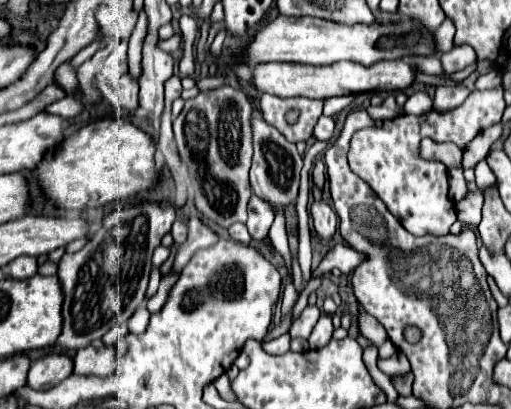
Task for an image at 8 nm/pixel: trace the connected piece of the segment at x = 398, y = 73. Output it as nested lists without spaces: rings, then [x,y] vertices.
[[[340,61],[326,67],[316,65],[296,65],[296,63],[260,63],[252,69],[250,85],[260,93],[270,93],[276,97],[310,97],[310,99],[328,99],[334,95],[350,95],[350,93],[366,93],[366,91],[402,91],[414,83],[414,67],[410,63],[396,61],[380,61],[370,67]]]

